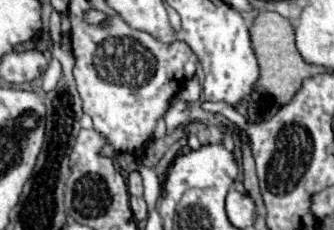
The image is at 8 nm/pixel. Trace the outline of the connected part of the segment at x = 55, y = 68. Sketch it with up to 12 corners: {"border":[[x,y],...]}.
{"border":[[52,59],[44,73],[44,93],[56,87],[62,75],[60,63]]}

